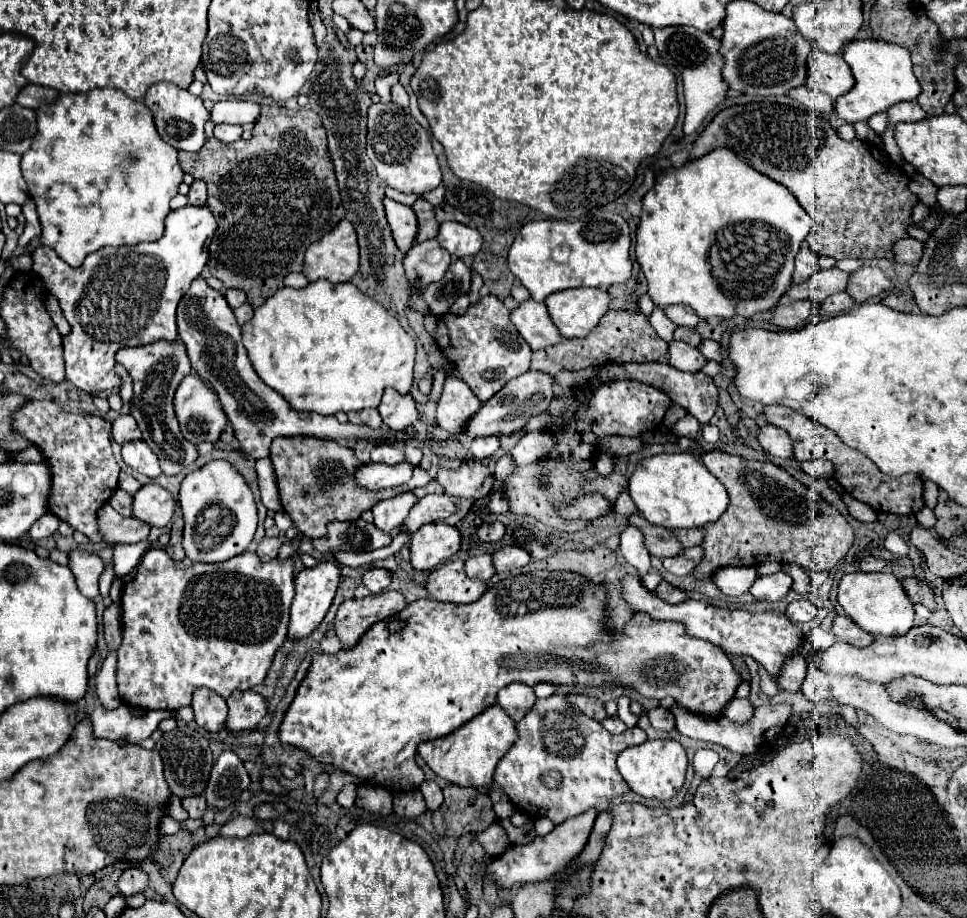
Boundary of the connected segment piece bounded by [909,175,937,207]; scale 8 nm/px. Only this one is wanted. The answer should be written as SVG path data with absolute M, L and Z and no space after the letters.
M915 175L915 177L911 179L909 187L911 187L911 191L913 191L913 193L917 193L917 195L919 195L919 199L921 199L923 203L927 203L929 207L933 207L933 205L937 203L937 201L935 201L937 187L935 187L935 185L931 185L931 183L929 183L925 177Z

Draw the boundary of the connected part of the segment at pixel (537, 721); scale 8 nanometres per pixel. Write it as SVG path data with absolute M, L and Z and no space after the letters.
M565 693L537 699L533 709L517 723L517 731L519 741L499 761L487 791L499 789L529 819L549 817L555 825L587 809L601 813L609 809L615 797L625 795L629 787L619 775L615 759L623 749L641 745L647 739L639 727L631 727L621 735L609 733L601 723L573 709Z

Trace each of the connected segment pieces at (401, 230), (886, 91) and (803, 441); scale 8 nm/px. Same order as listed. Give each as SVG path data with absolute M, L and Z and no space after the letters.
M385 197L383 203L385 203L385 213L387 213L389 227L393 231L395 243L403 253L407 253L407 249L413 247L415 237L417 237L417 217L411 207L401 205L393 199Z
M863 39L845 45L841 55L851 65L855 77L853 89L835 99L835 113L847 123L869 119L875 113L887 111L893 103L915 101L915 97L921 93L919 81L913 75L913 63L909 51L901 45L893 45L881 39Z
M765 407L763 415L767 417L767 421L771 425L777 425L781 429L785 429L793 441L793 459L803 463L803 461L811 461L811 459L827 459L833 463L835 467L835 475L839 477L841 487L853 495L857 501L863 501L867 505L871 505L875 511L885 511L885 513L895 513L895 515L913 515L923 507L923 481L917 475L903 475L899 479L891 479L887 475L883 475L877 465L873 465L873 461L869 461L863 453L843 445L839 441L839 437L825 429L823 425L819 425L817 421L805 417L803 413L797 413L789 407Z

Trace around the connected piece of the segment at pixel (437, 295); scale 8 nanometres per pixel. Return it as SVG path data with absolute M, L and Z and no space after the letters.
M457 259L449 265L441 281L427 285L421 291L421 297L429 305L429 311L439 317L449 311L449 307L455 303L459 295L469 293L469 285L471 285L471 269L461 259Z

